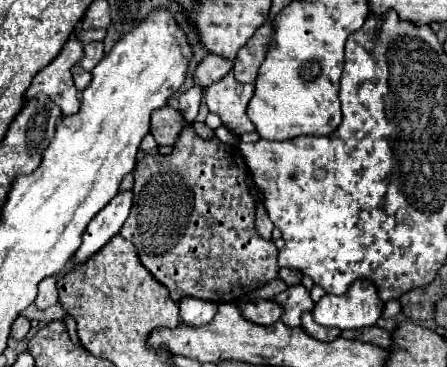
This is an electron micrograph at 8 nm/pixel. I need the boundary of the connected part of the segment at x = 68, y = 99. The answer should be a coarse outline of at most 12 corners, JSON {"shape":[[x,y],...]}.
{"shape":[[70,35],[60,55],[34,77],[26,101],[44,93],[62,117],[80,109],[72,67],[82,45]]}

